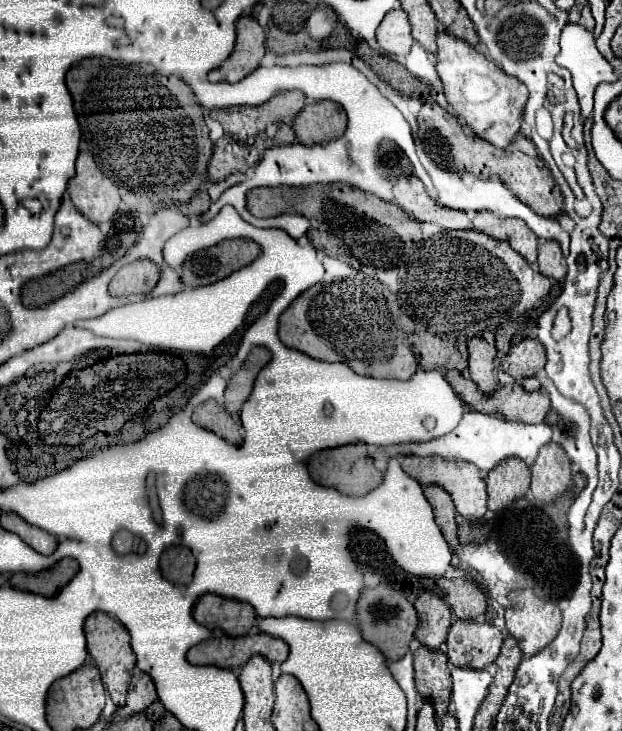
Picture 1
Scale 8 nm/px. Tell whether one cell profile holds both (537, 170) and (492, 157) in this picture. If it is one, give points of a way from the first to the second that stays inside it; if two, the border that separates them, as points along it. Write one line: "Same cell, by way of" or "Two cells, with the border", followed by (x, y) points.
Same cell, by way of (515, 162)

